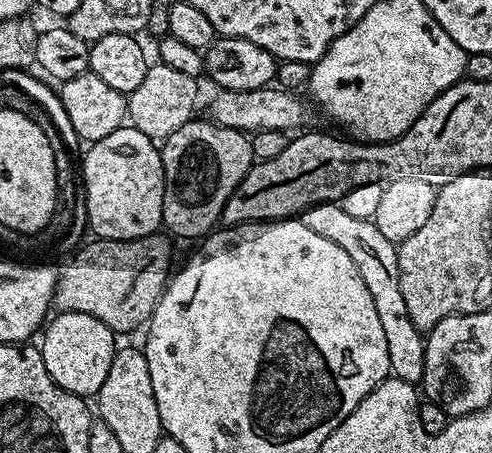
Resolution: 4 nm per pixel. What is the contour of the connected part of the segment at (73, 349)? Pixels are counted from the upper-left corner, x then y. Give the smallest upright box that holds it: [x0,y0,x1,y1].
[41,312,116,397]

